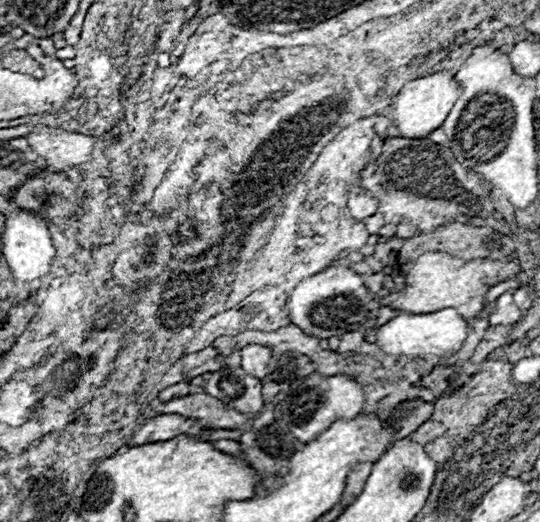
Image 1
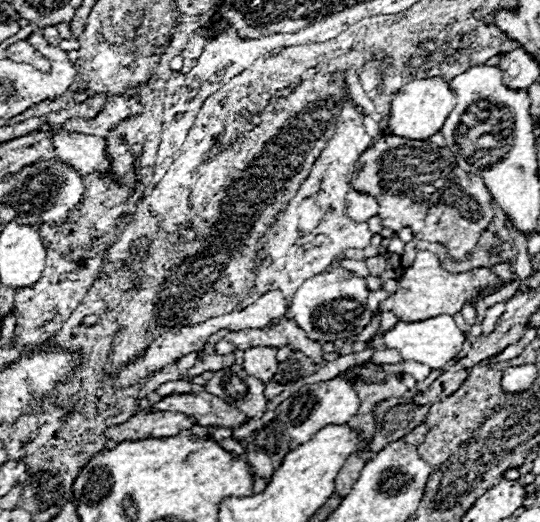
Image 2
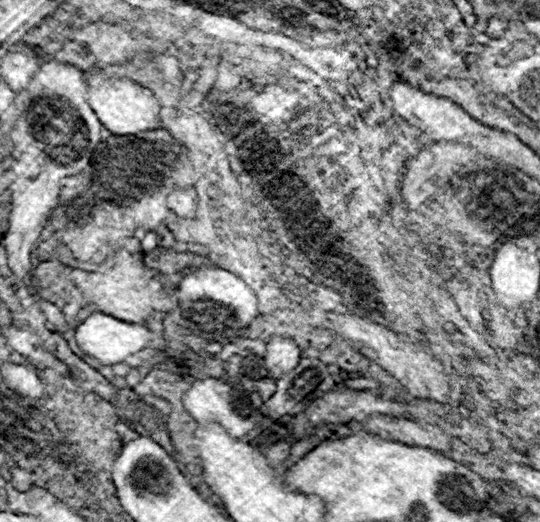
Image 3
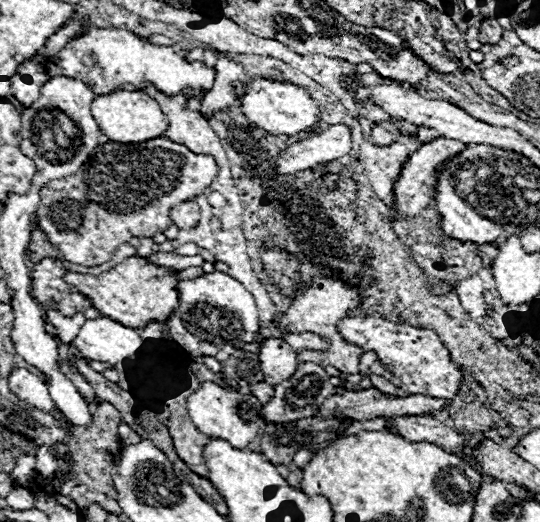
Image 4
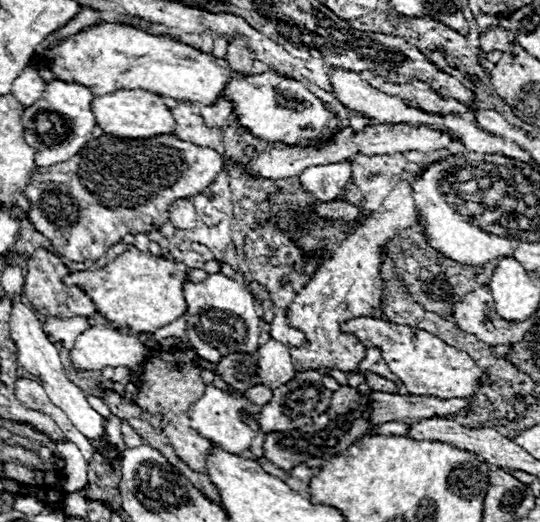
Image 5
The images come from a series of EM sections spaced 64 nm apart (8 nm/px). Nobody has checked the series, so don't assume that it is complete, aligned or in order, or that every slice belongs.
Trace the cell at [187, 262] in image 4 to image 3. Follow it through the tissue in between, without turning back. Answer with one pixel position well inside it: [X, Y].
[168, 262]

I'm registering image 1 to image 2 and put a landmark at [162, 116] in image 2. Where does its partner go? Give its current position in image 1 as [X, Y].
[154, 116]

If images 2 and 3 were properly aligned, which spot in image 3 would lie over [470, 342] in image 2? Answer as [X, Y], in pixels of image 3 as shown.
[68, 339]

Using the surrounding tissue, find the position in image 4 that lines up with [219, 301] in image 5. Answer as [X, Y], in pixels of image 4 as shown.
[220, 299]

